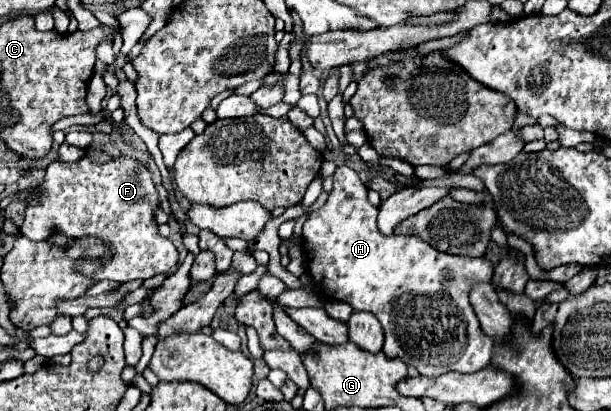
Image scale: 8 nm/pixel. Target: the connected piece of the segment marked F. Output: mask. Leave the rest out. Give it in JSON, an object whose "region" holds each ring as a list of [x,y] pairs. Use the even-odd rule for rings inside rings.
{"region":[[[87,152],[85,158],[73,164],[65,162],[51,162],[47,166],[45,182],[39,184],[43,196],[41,202],[35,206],[27,206],[25,222],[19,228],[21,234],[29,240],[45,240],[53,230],[73,236],[73,238],[101,238],[107,248],[111,248],[111,256],[99,264],[99,260],[79,260],[79,272],[87,272],[91,280],[115,280],[115,282],[127,282],[135,278],[151,278],[155,274],[167,274],[179,264],[179,252],[173,246],[169,238],[159,236],[157,224],[153,222],[151,208],[159,202],[157,190],[153,186],[151,174],[145,168],[145,164],[135,162],[131,158],[115,158],[111,160],[103,152]]]}

